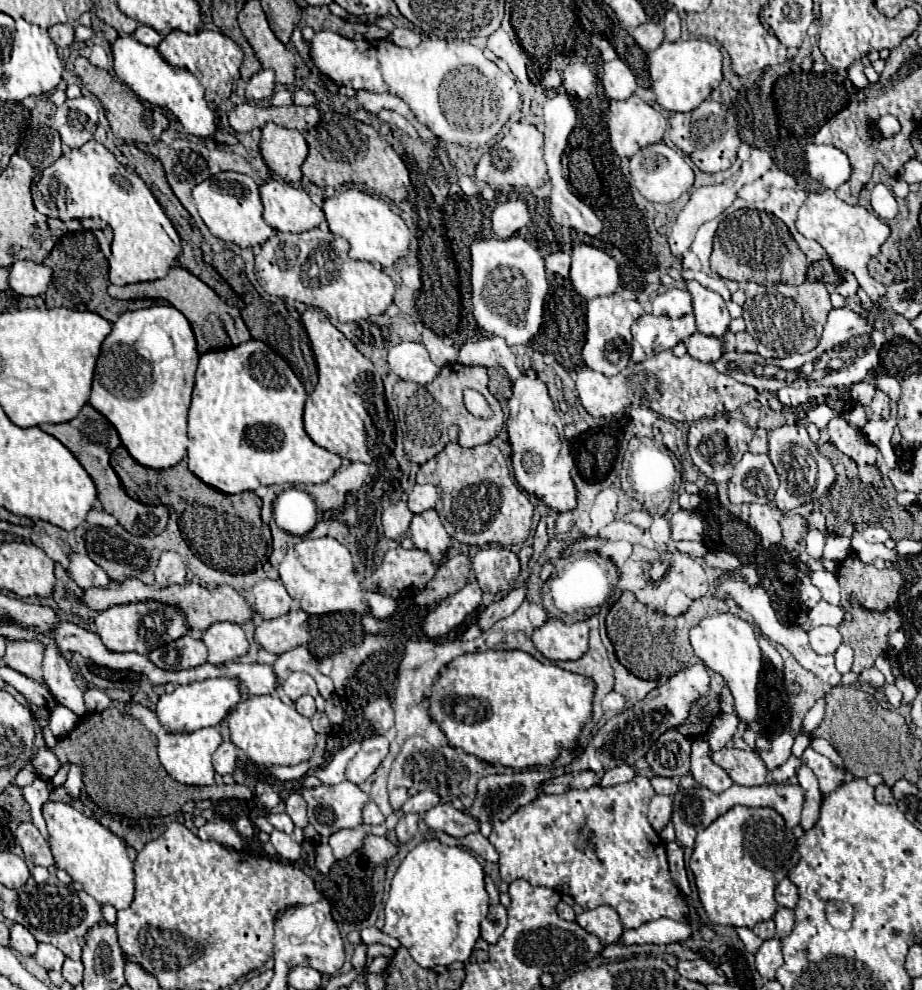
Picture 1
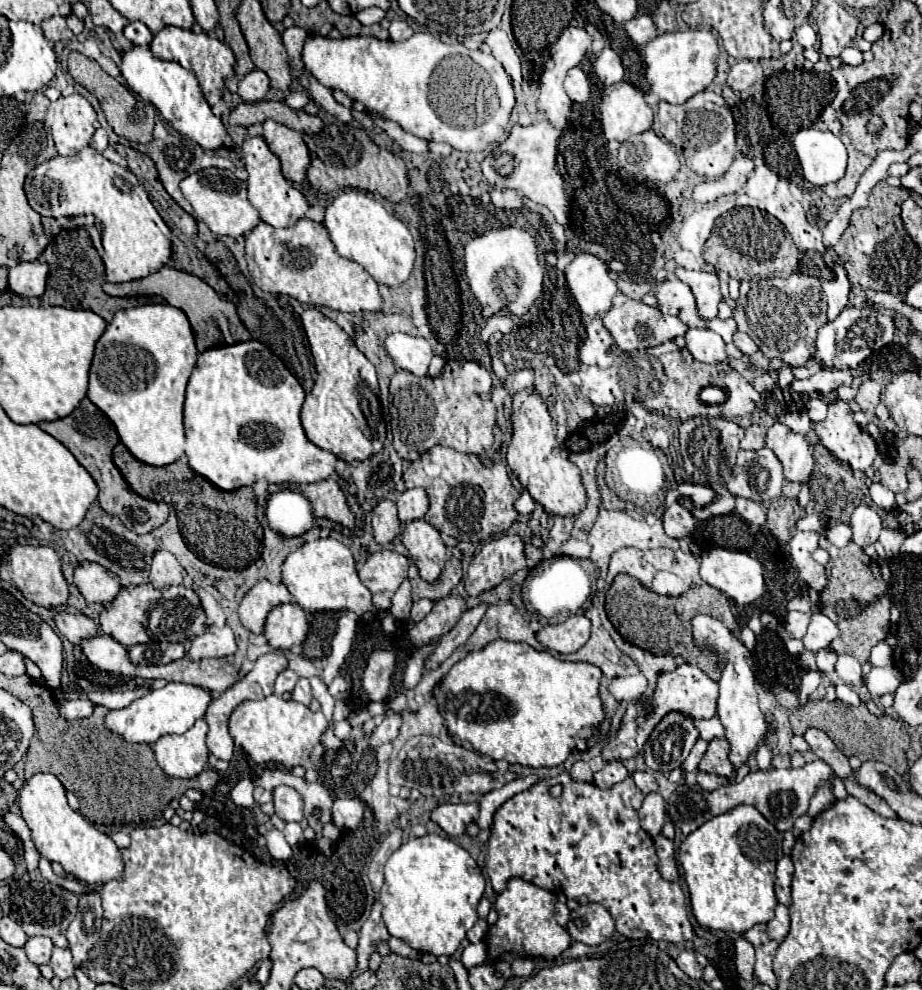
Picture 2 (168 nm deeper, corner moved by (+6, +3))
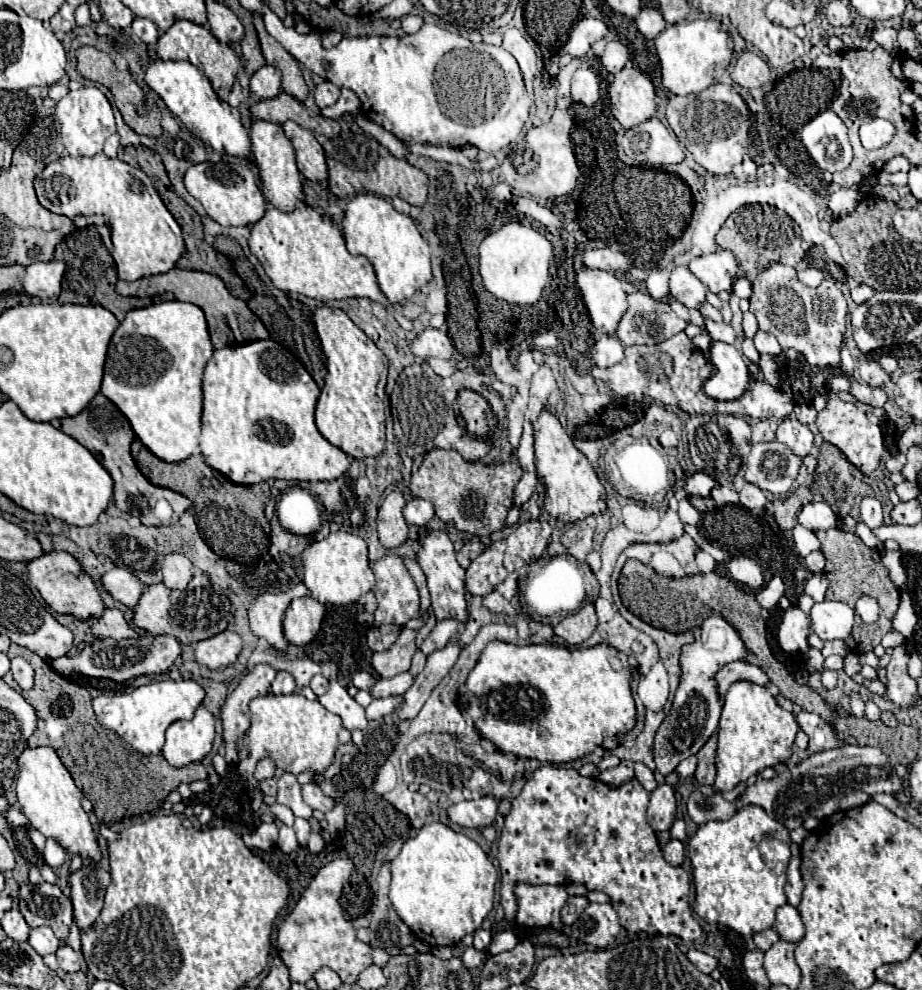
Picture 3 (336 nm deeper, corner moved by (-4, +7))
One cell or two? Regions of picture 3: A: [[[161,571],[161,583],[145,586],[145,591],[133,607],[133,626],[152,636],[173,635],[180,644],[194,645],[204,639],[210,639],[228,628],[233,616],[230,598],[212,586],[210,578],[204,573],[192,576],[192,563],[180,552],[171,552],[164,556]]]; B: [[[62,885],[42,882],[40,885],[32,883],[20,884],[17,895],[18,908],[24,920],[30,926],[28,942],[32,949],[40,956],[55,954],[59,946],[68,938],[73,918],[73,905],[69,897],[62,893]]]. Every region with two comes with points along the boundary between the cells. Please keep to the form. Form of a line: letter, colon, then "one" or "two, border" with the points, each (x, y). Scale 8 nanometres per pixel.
A: two, border (192, 576), (183, 589), (172, 589), (161, 582)
B: two, border (31, 928), (33, 926), (46, 925), (62, 942)

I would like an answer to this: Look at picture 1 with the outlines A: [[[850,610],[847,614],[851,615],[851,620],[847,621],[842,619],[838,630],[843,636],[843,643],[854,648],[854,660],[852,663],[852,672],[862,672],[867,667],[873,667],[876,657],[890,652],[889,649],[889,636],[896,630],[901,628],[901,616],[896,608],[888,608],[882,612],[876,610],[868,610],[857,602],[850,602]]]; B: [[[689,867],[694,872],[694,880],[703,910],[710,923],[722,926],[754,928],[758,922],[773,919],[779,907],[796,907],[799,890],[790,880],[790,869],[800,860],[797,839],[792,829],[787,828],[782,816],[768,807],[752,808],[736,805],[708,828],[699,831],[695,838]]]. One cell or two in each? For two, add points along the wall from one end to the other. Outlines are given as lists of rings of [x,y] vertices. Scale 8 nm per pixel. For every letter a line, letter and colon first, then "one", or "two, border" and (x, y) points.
A: one
B: two, border (788, 877), (784, 877), (774, 888), (774, 898), (779, 906)

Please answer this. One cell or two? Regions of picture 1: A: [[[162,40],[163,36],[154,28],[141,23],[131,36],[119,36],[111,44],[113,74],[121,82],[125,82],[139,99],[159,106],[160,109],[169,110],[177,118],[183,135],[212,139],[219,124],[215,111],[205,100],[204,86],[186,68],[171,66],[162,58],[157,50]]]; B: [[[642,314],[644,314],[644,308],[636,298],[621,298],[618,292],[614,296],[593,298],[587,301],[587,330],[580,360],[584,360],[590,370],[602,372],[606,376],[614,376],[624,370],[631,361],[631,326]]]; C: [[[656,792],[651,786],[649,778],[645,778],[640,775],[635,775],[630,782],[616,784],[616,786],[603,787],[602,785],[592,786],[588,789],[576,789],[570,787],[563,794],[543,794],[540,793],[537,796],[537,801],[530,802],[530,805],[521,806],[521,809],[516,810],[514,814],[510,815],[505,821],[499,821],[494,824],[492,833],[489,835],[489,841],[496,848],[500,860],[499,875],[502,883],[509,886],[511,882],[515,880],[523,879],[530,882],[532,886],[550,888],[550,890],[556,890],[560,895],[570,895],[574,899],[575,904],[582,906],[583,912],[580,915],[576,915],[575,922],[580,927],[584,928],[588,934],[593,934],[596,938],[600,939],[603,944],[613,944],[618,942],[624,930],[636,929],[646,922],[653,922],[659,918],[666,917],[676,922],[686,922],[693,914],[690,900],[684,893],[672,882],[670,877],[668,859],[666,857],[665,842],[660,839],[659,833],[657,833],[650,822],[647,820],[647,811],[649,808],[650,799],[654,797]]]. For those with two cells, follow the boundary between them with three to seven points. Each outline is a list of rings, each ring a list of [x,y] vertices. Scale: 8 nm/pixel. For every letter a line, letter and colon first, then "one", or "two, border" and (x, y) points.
A: two, border (132, 35), (140, 42), (156, 48)
B: one
C: two, border (583, 910), (607, 904), (617, 913), (624, 929)

